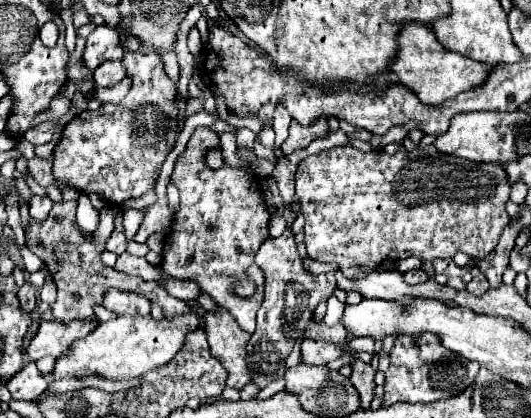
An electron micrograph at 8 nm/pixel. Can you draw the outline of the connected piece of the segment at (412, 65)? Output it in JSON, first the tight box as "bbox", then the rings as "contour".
{"bbox":[390,23,488,105],"contour":[[[404,23],[398,33],[398,45],[396,45],[396,57],[390,63],[392,73],[396,73],[398,81],[412,89],[418,99],[424,105],[442,105],[446,99],[456,97],[462,91],[474,89],[480,83],[484,83],[484,77],[488,75],[488,67],[484,63],[478,63],[474,59],[468,59],[460,53],[444,49],[430,27],[422,23]]]}

